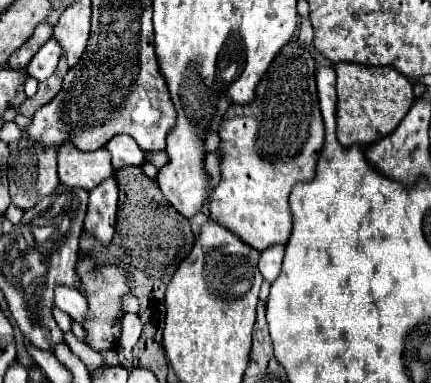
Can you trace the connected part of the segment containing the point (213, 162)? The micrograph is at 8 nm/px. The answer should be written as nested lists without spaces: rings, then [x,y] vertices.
[[[217,150],[207,155],[205,160],[205,168],[206,172],[208,172],[208,175],[210,178],[210,192],[219,184],[220,182],[220,155]]]

